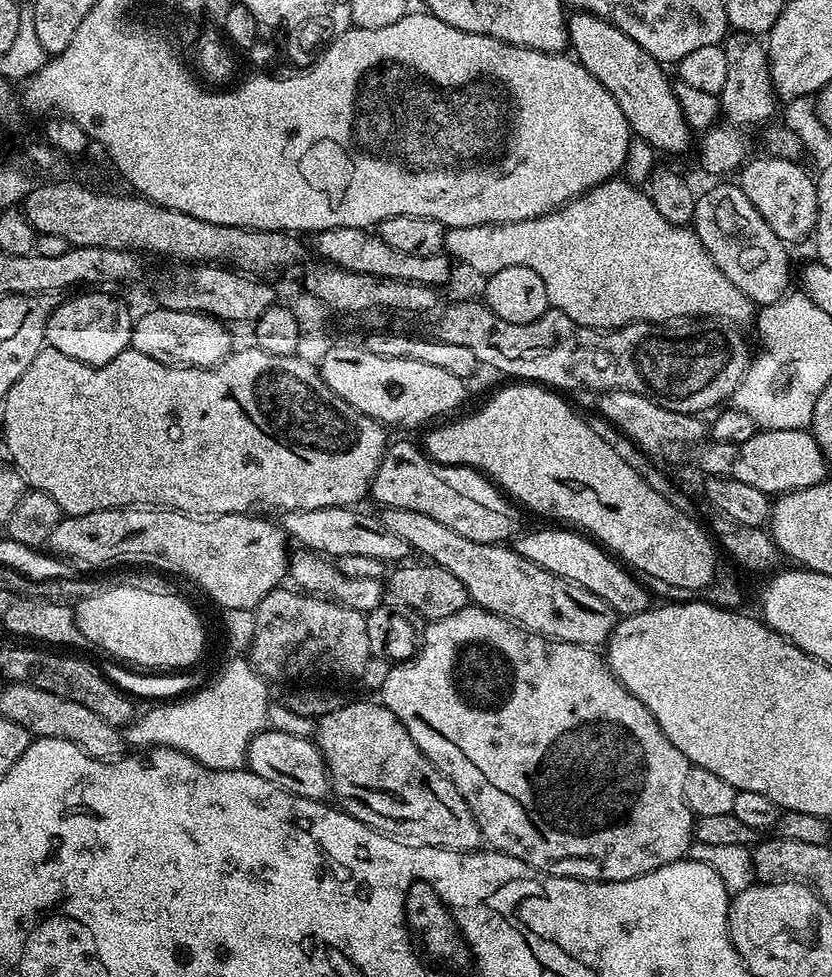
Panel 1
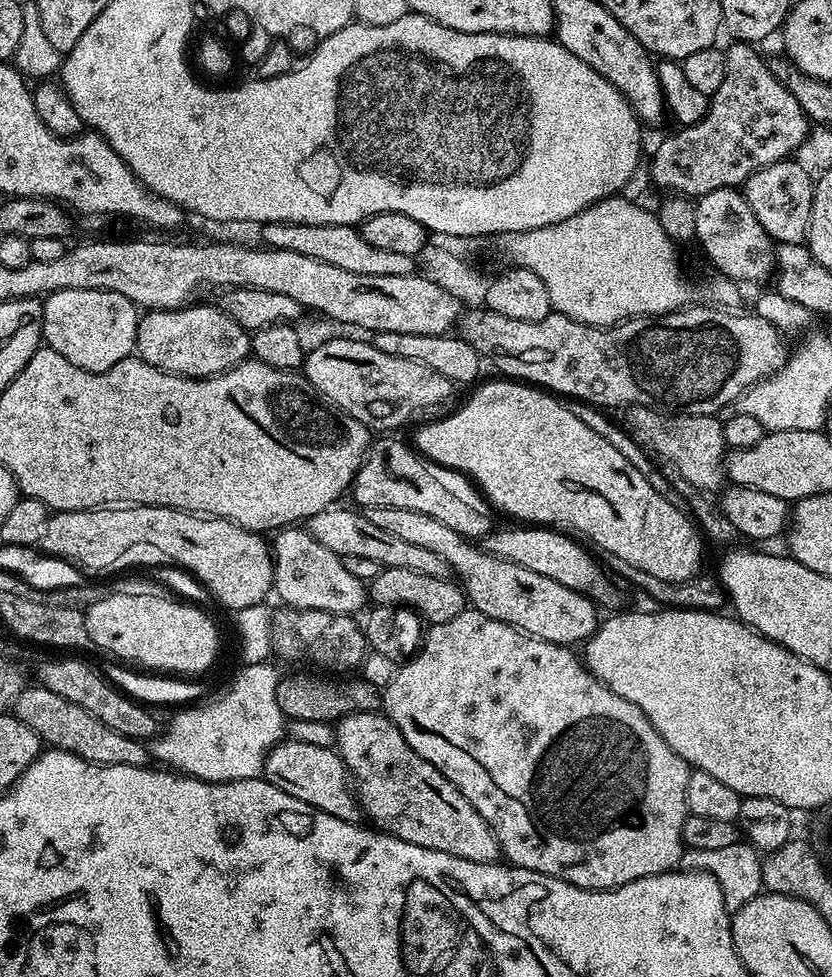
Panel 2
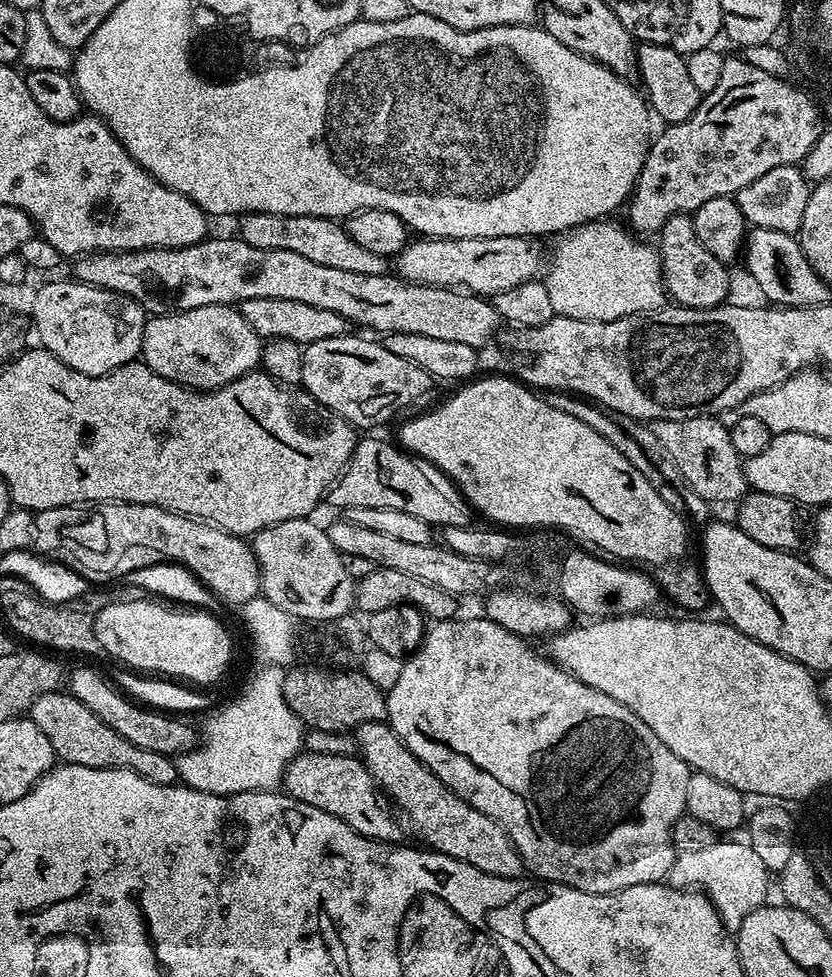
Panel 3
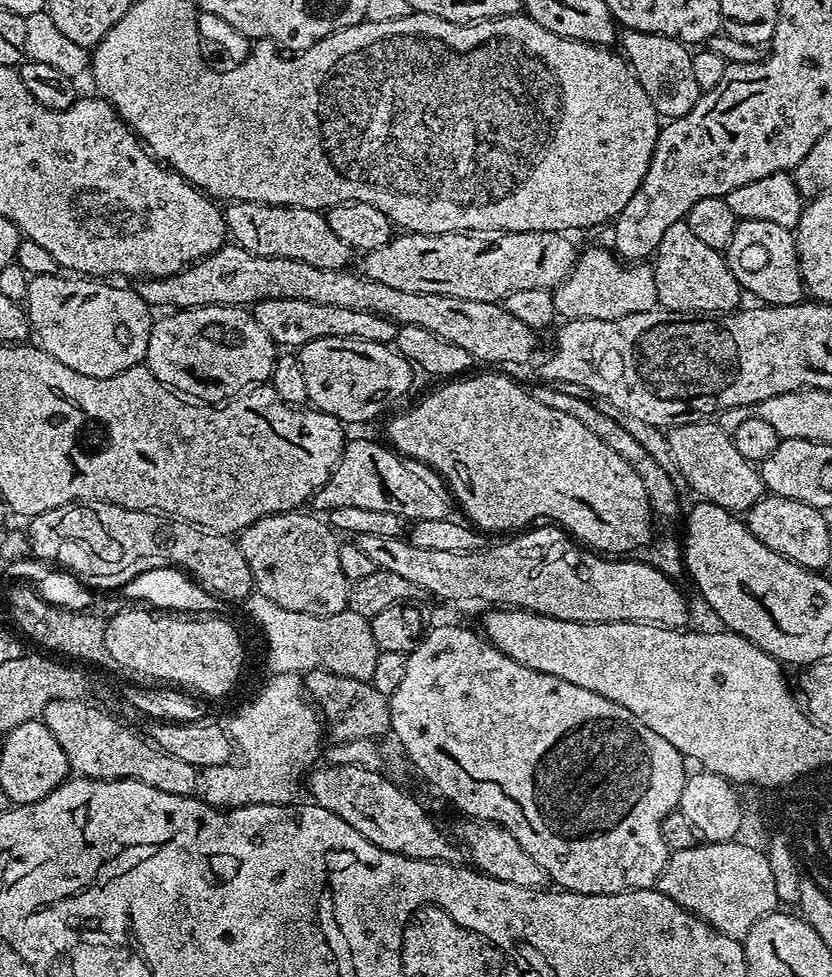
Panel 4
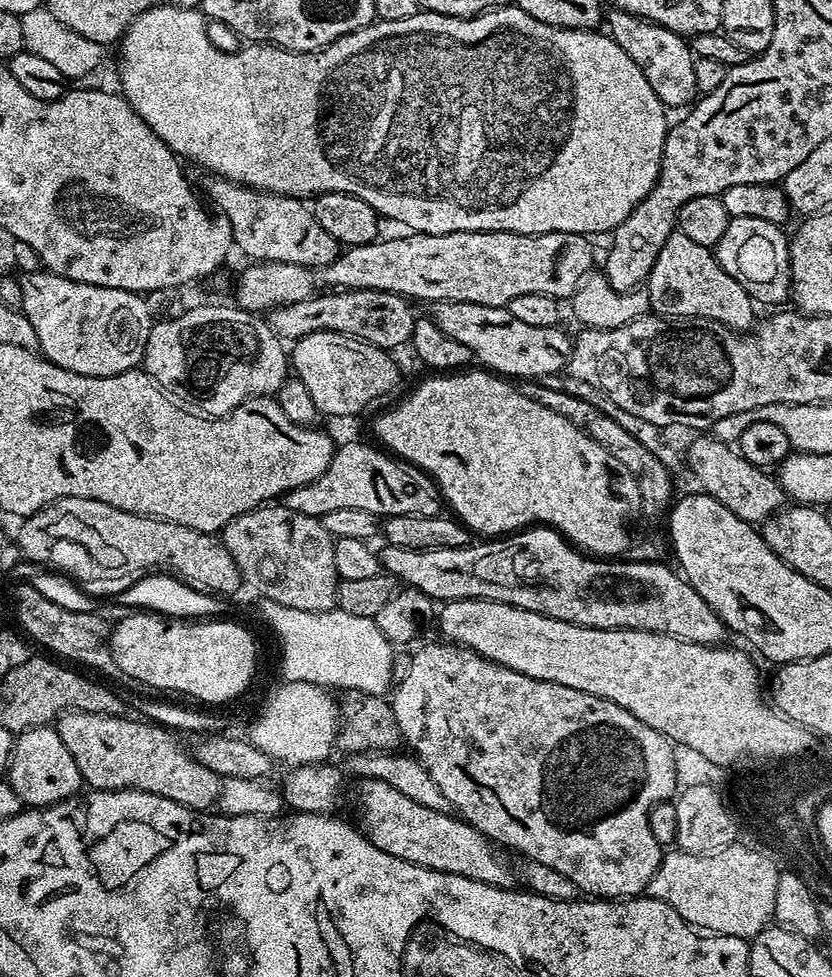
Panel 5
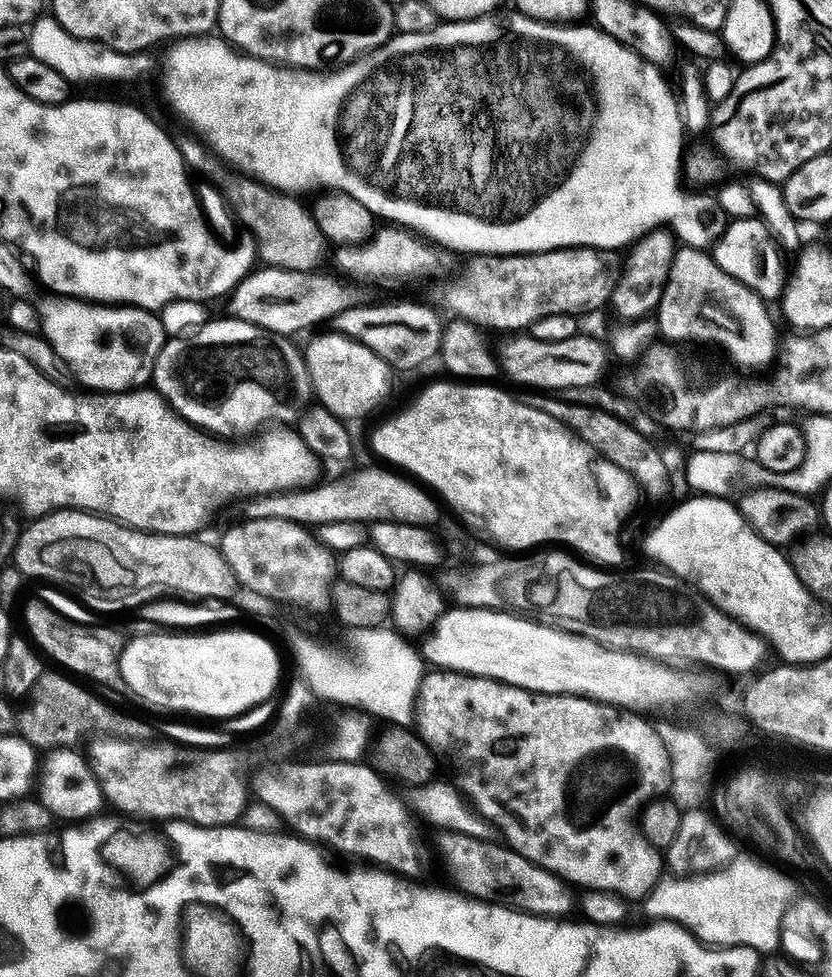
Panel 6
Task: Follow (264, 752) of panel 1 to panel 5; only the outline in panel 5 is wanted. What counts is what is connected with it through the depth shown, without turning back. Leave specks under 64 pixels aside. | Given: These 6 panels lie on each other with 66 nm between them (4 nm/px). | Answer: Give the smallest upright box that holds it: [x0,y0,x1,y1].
[356,778,513,888]

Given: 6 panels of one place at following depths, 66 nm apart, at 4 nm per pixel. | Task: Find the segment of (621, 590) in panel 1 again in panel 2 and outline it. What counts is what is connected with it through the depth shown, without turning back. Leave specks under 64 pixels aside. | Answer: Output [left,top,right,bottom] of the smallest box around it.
[483,526,621,610]

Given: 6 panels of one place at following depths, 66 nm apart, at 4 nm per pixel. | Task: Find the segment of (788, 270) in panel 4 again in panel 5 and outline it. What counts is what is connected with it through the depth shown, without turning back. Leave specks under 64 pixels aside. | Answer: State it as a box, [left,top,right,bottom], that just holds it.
[714,217,792,306]

